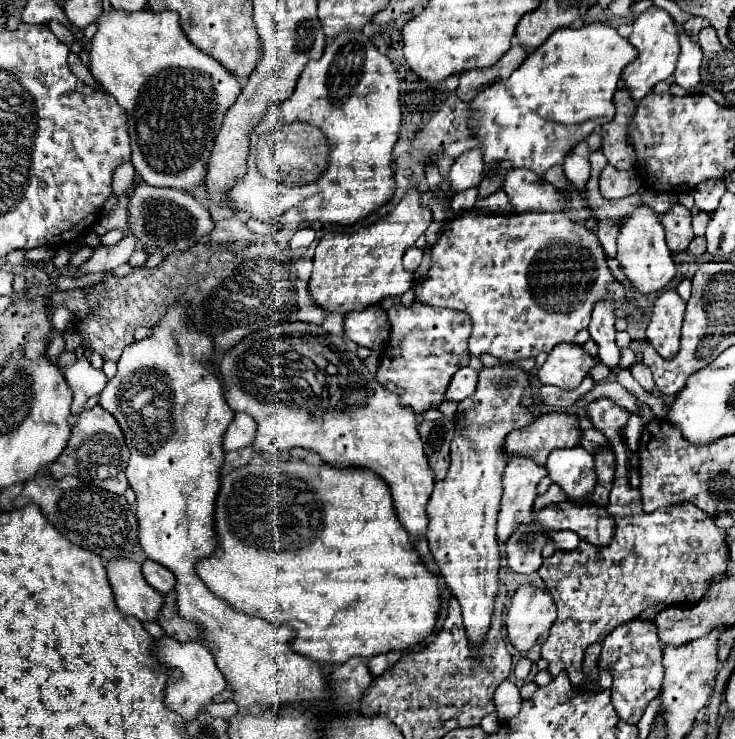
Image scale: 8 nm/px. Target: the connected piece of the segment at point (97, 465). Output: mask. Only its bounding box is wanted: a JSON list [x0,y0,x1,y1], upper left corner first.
[49,405,129,495]

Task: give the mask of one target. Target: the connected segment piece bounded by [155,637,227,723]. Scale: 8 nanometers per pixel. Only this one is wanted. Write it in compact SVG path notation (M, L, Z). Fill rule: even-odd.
M171 637L155 641L155 649L157 649L157 657L159 657L161 663L183 671L183 681L169 683L167 693L165 693L165 705L171 711L175 711L185 723L195 721L199 717L199 713L205 711L207 705L213 703L213 697L219 695L227 687L223 673L215 665L213 653L203 643L195 643L195 641L179 643L179 641L171 639Z

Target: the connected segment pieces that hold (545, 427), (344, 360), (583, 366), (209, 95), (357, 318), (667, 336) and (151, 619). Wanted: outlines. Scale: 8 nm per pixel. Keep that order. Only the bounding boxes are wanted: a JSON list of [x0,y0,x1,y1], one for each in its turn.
[[505,413,581,465],[219,323,435,537],[539,343,599,389],[89,9,241,191],[345,303,389,351],[647,291,685,359],[107,559,163,623]]

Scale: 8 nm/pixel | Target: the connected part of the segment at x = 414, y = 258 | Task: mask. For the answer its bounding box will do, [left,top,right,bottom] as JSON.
[403,247,423,273]

